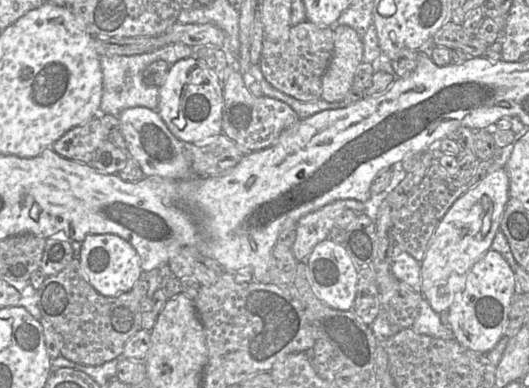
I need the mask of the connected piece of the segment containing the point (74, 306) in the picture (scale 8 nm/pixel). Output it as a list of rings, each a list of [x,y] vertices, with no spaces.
[[[78,258],[58,274],[47,277],[38,290],[38,307],[59,335],[61,356],[82,365],[97,366],[123,357],[126,342],[141,329],[140,302],[148,291],[143,274],[127,292],[114,297],[99,294],[82,273]]]

